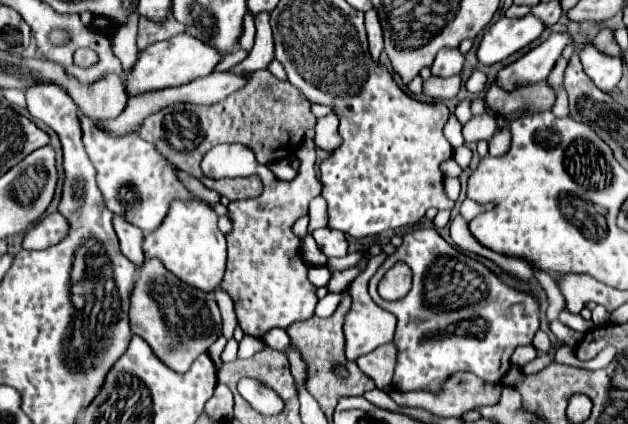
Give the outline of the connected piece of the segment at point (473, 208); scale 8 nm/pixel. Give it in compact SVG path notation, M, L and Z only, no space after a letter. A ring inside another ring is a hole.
M465 199L463 203L461 203L461 207L459 207L459 213L463 215L463 219L469 223L471 219L475 219L475 215L479 215L484 211L492 210L495 207L493 203L479 205L479 203L475 203L473 199Z

